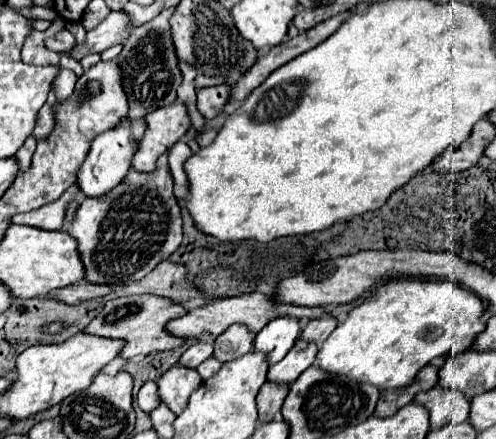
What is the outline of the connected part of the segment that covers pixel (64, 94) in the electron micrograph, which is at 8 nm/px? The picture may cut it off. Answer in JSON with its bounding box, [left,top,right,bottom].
[55,69,77,99]

